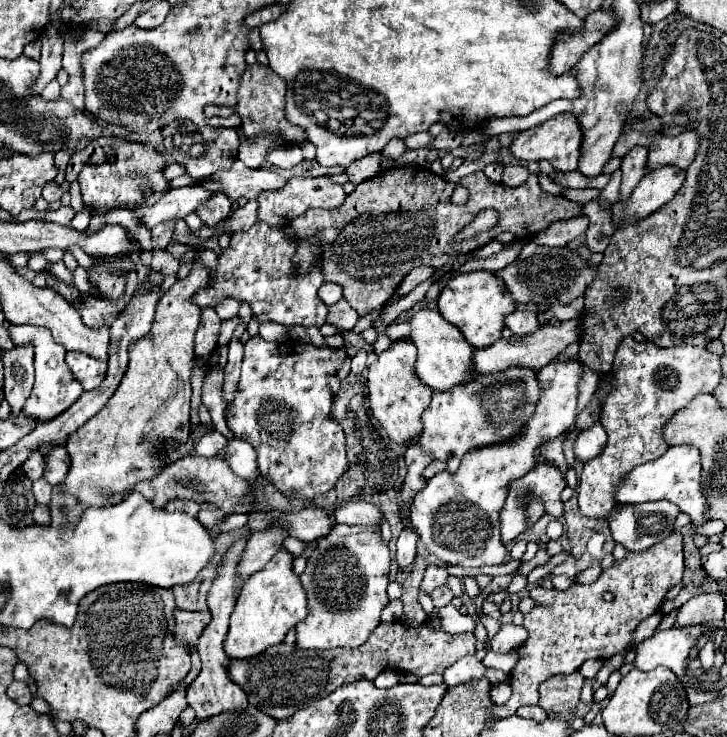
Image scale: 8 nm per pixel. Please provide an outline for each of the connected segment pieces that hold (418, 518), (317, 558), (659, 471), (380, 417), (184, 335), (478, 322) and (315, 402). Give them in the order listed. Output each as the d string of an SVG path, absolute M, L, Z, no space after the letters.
M579 359L551 361L539 373L541 399L525 431L509 443L497 443L491 447L475 449L467 453L455 475L447 471L437 473L427 481L427 487L413 499L409 507L409 519L423 541L425 549L437 559L461 565L461 567L483 567L503 563L507 549L499 539L499 511L507 497L509 481L523 477L531 467L537 465L535 449L547 441L559 437L563 431L573 427L577 419L579 383L583 377L583 363Z
M335 525L323 541L317 543L313 555L307 559L307 569L301 575L301 583L307 591L309 613L297 623L297 647L303 649L333 649L333 647L359 647L363 645L375 627L381 623L379 615L389 603L389 547L375 525Z
M669 447L659 459L635 467L631 475L627 475L627 481L619 485L617 491L619 503L643 503L643 501L659 501L667 499L675 503L683 513L691 517L693 525L703 525L709 521L707 511L707 497L703 493L703 481L701 481L701 457L697 453L697 447Z
M393 341L393 345L377 357L377 361L369 367L367 389L373 417L383 425L395 443L403 445L405 441L421 435L421 413L429 405L433 389L427 387L415 373L415 345L411 341Z
M203 267L193 269L185 279L177 279L175 285L171 285L163 297L157 303L157 313L151 325L151 331L137 339L129 347L129 365L127 371L115 391L115 395L103 405L103 409L93 415L85 425L81 425L75 433L67 439L67 453L71 457L71 469L63 483L53 487L53 497L49 503L51 509L51 525L63 525L63 523L75 523L79 519L81 511L85 511L91 505L113 505L121 499L123 491L133 487L139 481L151 479L159 473L159 447L161 439L187 439L191 431L191 369L193 369L193 339L195 339L195 327L199 325L199 307L191 303L191 295L207 285L209 271Z
M473 271L457 275L445 285L437 299L437 309L463 333L469 345L481 349L489 347L501 337L501 329L505 327L503 319L515 309L515 301L511 299L511 293L507 291L507 287L503 287L503 281L499 277L489 271Z
M255 335L245 343L245 357L237 393L225 413L227 425L239 439L253 445L261 475L267 477L287 497L311 501L317 495L333 489L339 475L347 471L345 435L339 423L331 417L333 395L327 387L327 375L339 371L339 365L345 357L345 349L315 347L305 341L269 343L261 335Z

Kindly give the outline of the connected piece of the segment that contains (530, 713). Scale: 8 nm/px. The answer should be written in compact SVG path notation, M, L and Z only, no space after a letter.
M521 707L517 711L519 717L525 717L525 719L535 719L535 721L545 721L549 717L549 713L541 707Z

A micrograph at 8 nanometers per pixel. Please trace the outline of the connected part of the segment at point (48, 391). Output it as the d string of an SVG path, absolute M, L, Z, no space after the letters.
M9 325L7 333L9 333L14 346L16 346L16 341L27 342L31 343L33 349L35 349L35 385L31 389L29 399L25 401L23 413L27 417L33 417L33 419L39 419L39 421L47 421L47 419L57 417L67 407L71 407L71 403L83 393L83 387L79 387L79 383L73 379L71 371L67 371L67 365L65 365L67 349L63 345L55 343L55 339L51 337L51 333L45 327Z

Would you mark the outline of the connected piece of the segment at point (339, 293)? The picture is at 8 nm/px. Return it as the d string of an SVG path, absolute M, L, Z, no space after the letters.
M323 283L319 289L319 297L325 305L335 305L343 297L343 289L337 283Z

